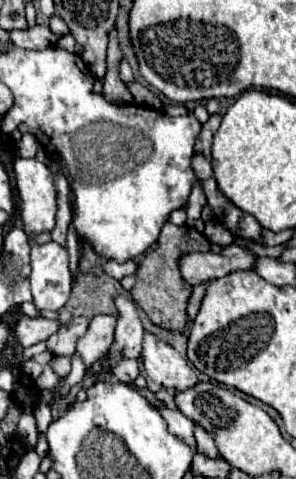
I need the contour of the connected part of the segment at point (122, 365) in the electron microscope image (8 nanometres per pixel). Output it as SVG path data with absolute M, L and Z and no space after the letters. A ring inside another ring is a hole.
M120 358L116 364L112 364L108 370L110 374L114 374L120 382L124 384L134 384L134 380L139 375L138 360L130 360L130 358ZM136 366L136 368L134 368Z

